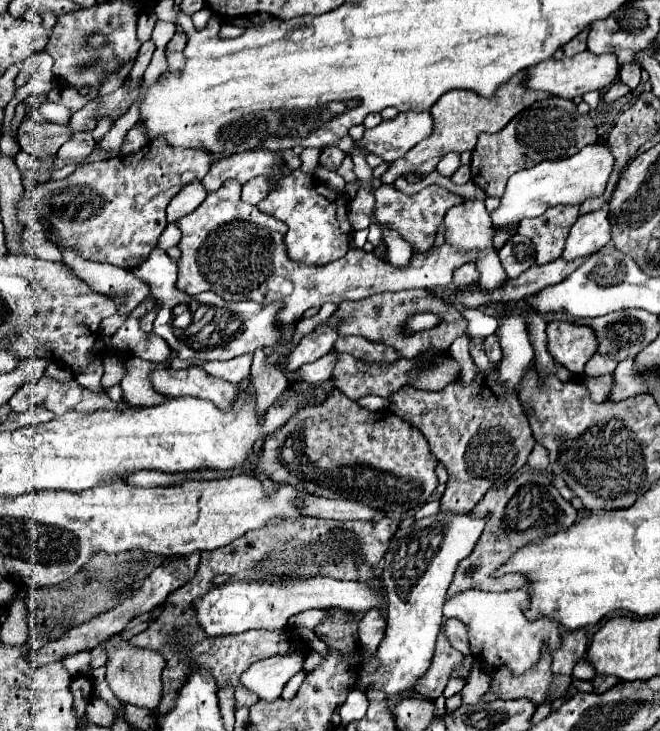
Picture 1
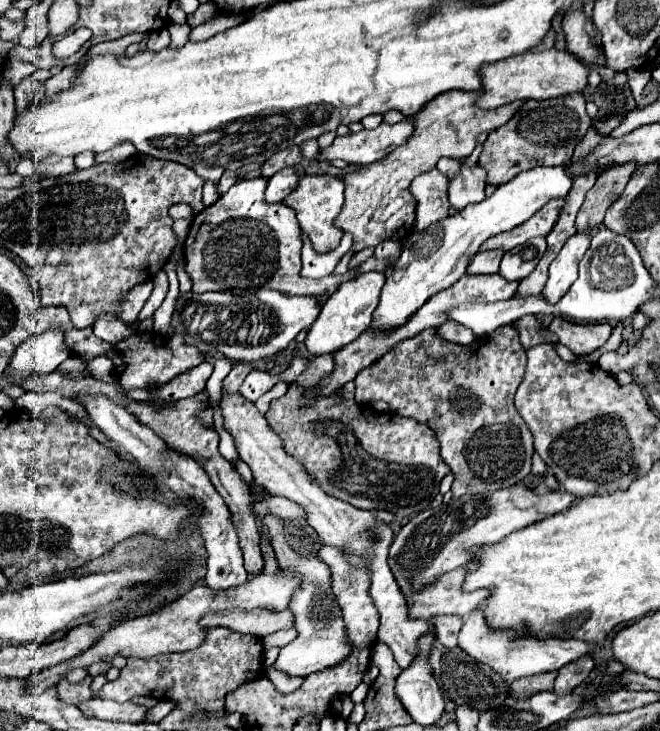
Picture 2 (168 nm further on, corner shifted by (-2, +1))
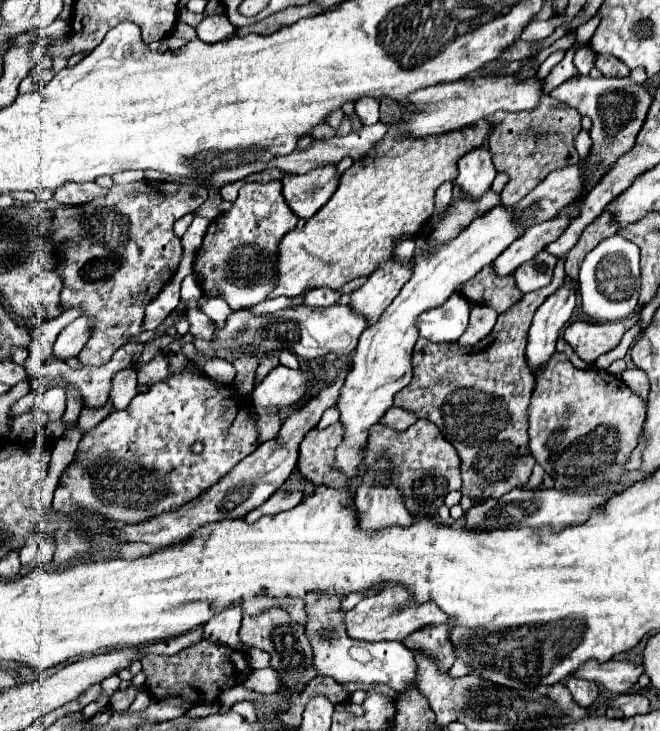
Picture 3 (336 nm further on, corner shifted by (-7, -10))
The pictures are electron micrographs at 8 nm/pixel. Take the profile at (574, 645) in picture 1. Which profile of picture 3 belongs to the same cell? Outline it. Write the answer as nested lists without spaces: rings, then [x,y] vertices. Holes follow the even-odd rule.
[[[570,677],[566,687],[570,689],[574,701],[580,705],[580,707],[590,707],[596,699],[598,699],[598,683],[594,681],[582,681],[582,679],[574,679]]]

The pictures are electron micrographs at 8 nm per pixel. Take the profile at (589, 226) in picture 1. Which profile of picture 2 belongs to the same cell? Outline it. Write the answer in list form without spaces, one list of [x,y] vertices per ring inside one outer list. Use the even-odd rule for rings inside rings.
[[[589,230],[585,234],[573,234],[559,256],[549,266],[549,280],[545,288],[541,290],[543,298],[549,304],[557,304],[565,292],[571,288],[571,284],[577,278],[577,264],[581,262],[581,256],[585,254],[585,248],[589,248],[589,240],[595,230]]]

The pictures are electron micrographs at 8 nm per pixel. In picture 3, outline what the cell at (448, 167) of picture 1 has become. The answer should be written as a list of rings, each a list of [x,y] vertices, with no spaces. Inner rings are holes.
[[[446,181],[446,183],[442,183],[442,185],[438,187],[438,191],[436,191],[436,211],[434,211],[434,215],[438,213],[440,207],[450,205],[450,201],[452,201],[452,191],[454,191],[454,185],[452,185],[450,181]]]

